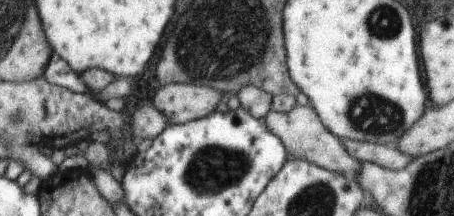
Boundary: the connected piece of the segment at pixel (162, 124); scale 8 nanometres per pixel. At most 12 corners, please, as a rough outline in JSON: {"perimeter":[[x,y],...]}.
{"perimeter":[[154,104],[136,109],[128,123],[135,142],[169,126]]}

